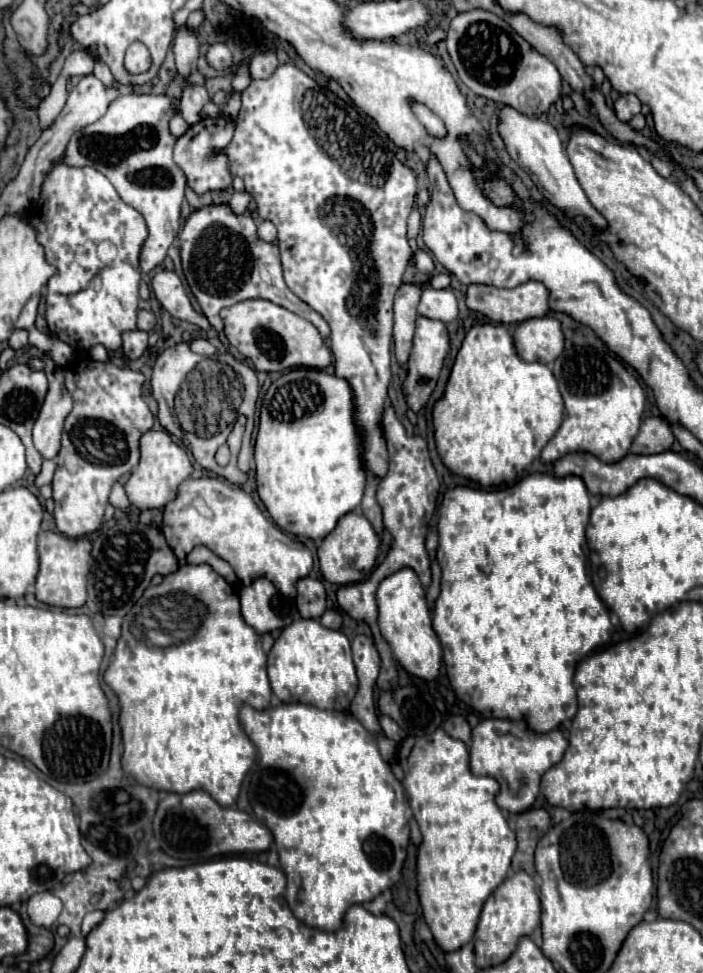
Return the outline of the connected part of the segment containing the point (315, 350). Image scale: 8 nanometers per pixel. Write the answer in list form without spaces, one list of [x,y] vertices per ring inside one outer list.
[[[249,299],[221,311],[225,323],[225,337],[237,351],[251,359],[257,371],[285,371],[289,367],[325,369],[331,365],[331,351],[327,349],[319,331],[303,317],[263,299]]]

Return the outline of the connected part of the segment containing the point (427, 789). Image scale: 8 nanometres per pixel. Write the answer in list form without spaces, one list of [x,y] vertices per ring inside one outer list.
[[[437,729],[415,737],[412,747],[412,736],[408,736],[399,746],[398,758],[404,773],[401,783],[423,835],[417,851],[417,893],[423,917],[437,945],[443,951],[457,951],[473,939],[485,899],[501,885],[511,867],[511,857],[517,847],[515,833],[495,805],[497,781],[493,777],[475,777],[469,771],[469,753],[463,741],[451,739],[443,729]]]

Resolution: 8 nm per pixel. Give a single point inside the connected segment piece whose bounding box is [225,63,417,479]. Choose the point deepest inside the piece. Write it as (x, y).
(306, 156)

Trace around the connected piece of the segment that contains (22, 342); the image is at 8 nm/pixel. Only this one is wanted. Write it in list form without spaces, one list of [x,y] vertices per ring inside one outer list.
[[[15,329],[13,335],[9,337],[9,347],[17,351],[17,349],[23,349],[25,345],[27,345],[27,333],[21,329]]]

